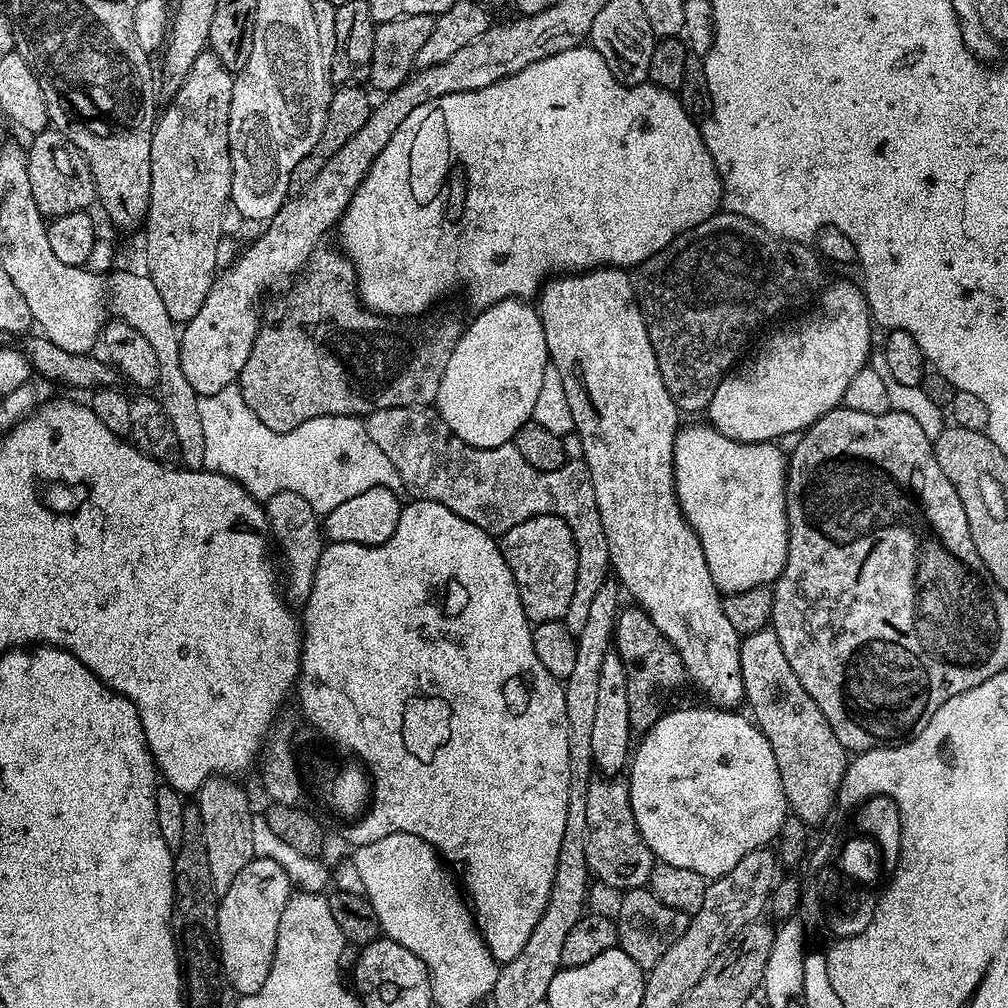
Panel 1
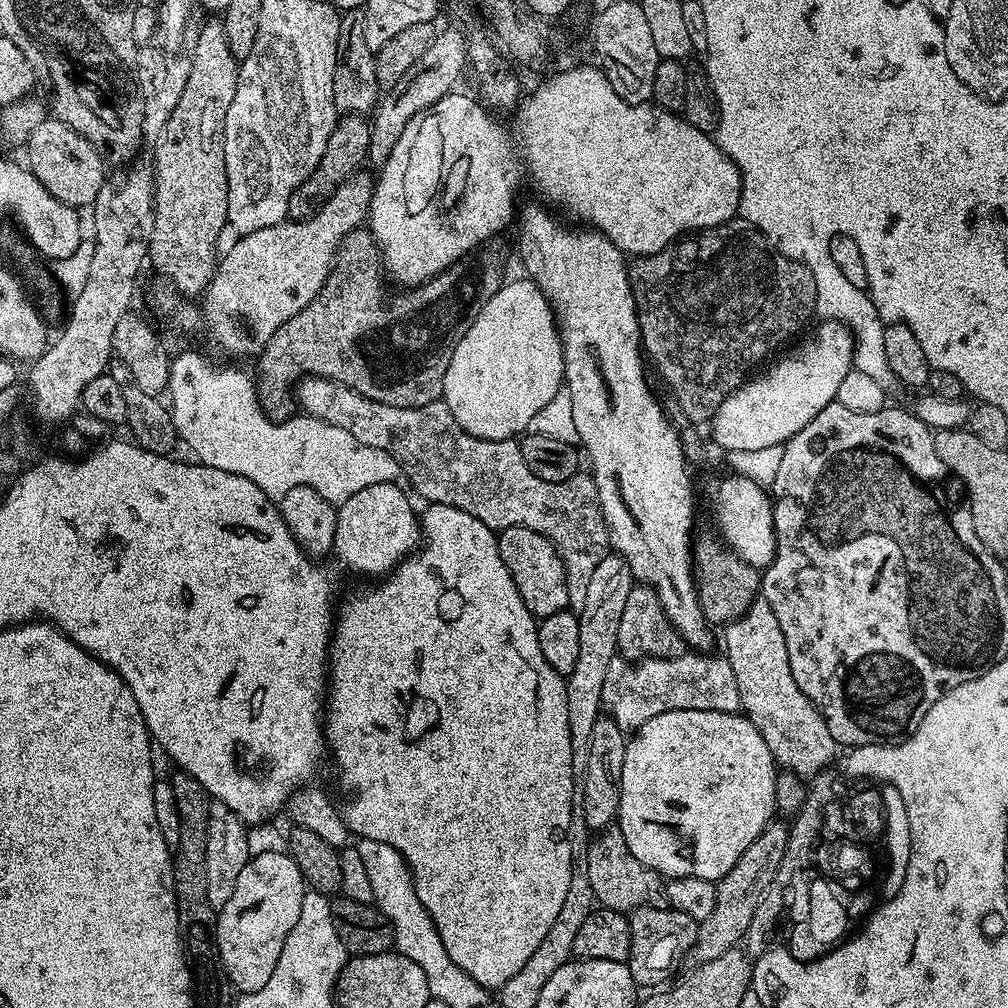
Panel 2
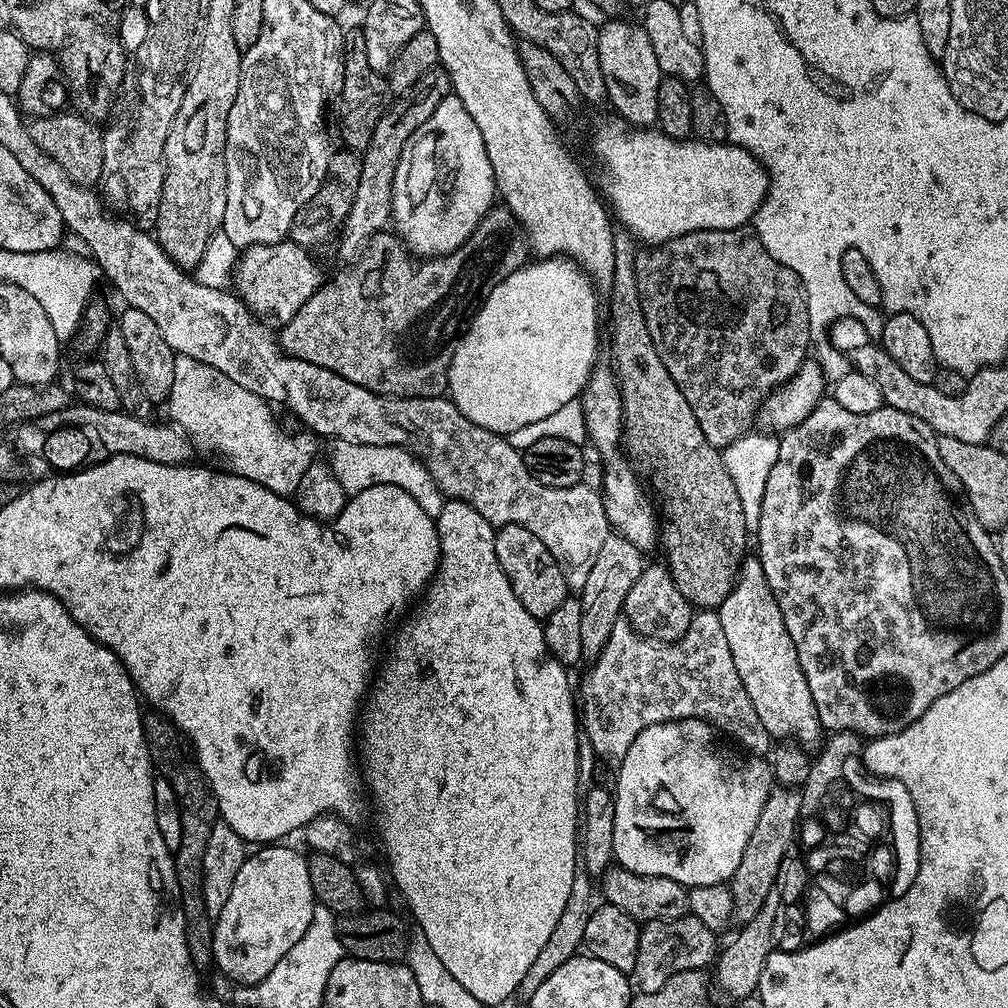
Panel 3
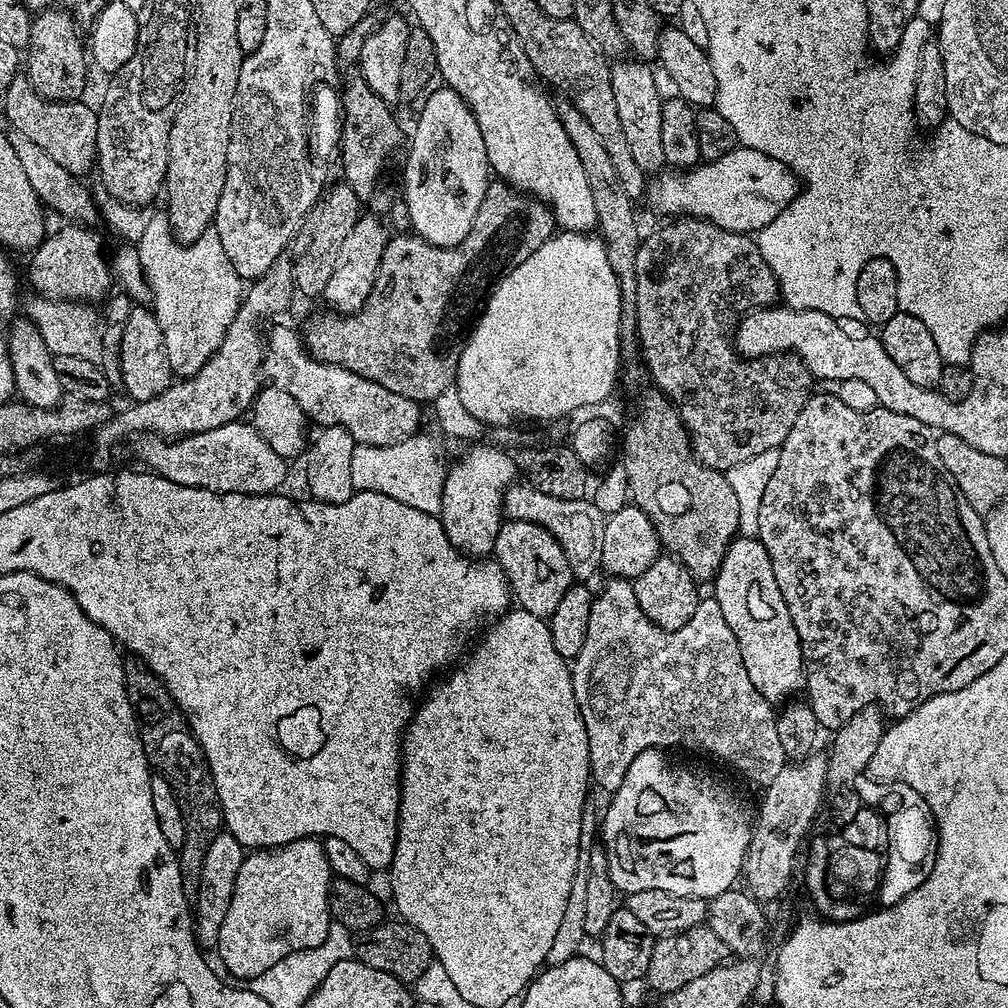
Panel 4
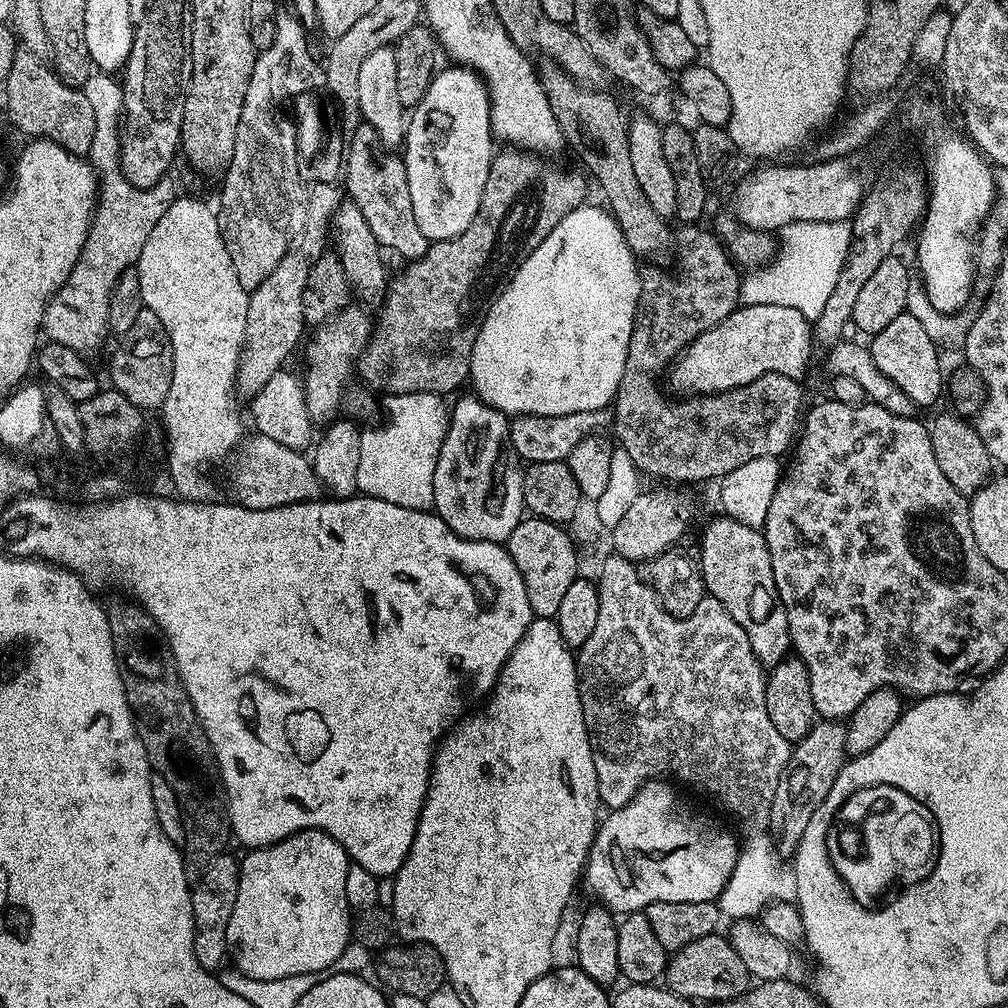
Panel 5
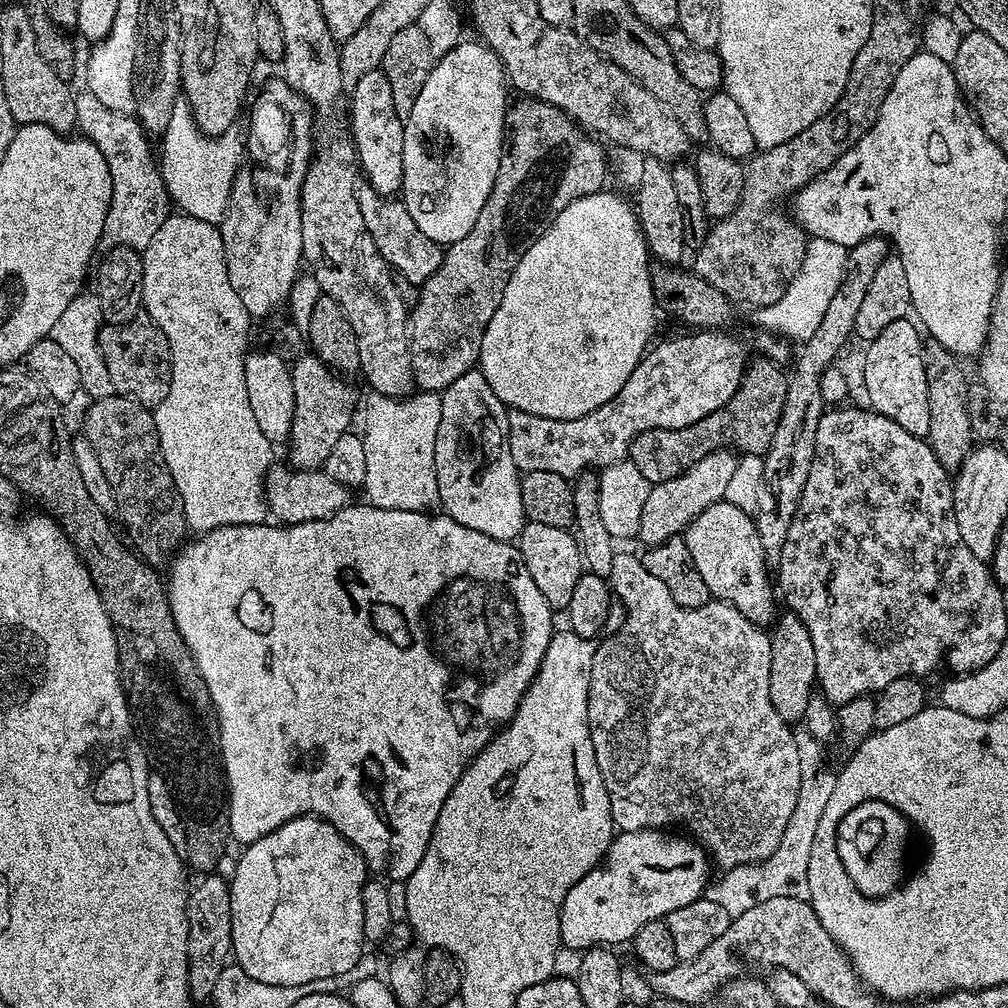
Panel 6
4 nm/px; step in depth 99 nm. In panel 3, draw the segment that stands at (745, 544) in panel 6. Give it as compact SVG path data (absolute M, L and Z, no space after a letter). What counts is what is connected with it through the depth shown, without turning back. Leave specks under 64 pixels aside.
M746 558L741 562L736 585L730 590L730 594L726 594L718 611L722 630L726 634L726 643L734 654L734 667L738 669L738 678L742 678L742 686L746 686L746 694L750 694L754 714L758 714L758 720L762 722L762 726L766 726L769 737L795 738L804 746L809 746L808 744L814 743L816 739L819 741L822 725L818 710L814 706L810 686L806 686L806 674L802 674L798 650L794 650L794 642L790 642L790 630L786 630L786 622L782 622L782 610L778 610L778 602L770 590L770 582L766 582L766 574L758 558Z

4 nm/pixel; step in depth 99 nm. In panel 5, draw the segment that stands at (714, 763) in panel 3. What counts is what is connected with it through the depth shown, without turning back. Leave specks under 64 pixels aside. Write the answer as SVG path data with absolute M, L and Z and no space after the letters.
M668 782L653 783L652 796L637 794L626 806L609 811L608 817L599 821L582 876L586 884L588 880L589 890L600 899L597 901L613 914L644 912L654 902L719 901L734 870L740 854L738 840L706 817L696 817L671 786Z

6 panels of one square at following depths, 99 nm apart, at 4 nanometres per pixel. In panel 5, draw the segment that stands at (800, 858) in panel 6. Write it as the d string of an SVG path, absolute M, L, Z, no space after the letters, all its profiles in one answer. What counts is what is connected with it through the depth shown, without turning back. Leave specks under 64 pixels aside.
M751 827L750 837L741 843L739 858L735 862L734 870L727 880L726 886L718 901L720 911L725 916L730 916L732 920L749 919L757 917L765 908L772 903L793 903L797 898L797 878L791 865L780 856L781 851L770 837L769 831L764 828Z

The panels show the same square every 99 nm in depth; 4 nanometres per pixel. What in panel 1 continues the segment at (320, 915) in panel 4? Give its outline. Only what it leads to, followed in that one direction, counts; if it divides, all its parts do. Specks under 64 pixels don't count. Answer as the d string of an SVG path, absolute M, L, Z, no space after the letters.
M261 856L253 858L242 866L238 878L230 882L230 890L219 897L218 910L218 947L220 965L224 968L224 976L228 985L237 997L249 996L262 990L262 982L266 982L266 974L270 974L270 966L276 949L278 938L278 918L282 918L282 910L286 910L286 902L292 897L294 885L292 879L270 858Z

